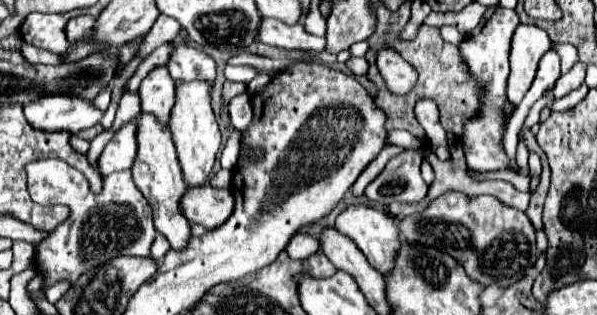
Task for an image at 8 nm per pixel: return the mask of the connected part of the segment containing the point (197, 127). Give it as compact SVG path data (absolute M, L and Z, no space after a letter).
M176 80L176 104L170 120L172 140L176 144L178 160L188 186L200 186L208 180L214 156L220 148L220 128L210 106L210 86L202 80Z

